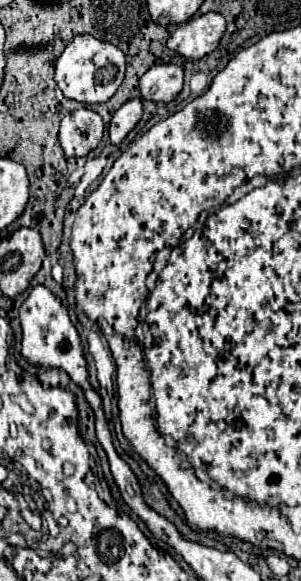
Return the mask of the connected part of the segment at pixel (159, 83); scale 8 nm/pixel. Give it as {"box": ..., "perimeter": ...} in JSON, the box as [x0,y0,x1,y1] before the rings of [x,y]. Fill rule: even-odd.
{"box":[141,64,183,102],"perimeter":[[[157,64],[141,78],[141,96],[151,102],[171,102],[183,88],[183,68],[179,64]]]}

